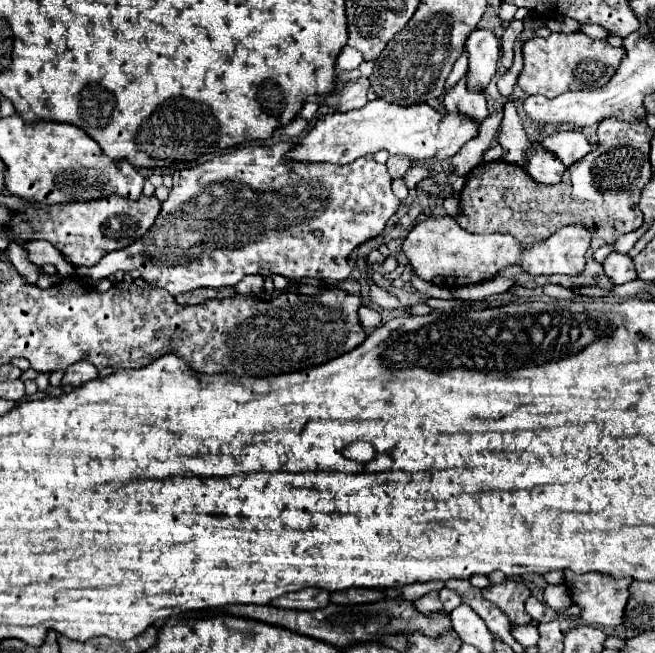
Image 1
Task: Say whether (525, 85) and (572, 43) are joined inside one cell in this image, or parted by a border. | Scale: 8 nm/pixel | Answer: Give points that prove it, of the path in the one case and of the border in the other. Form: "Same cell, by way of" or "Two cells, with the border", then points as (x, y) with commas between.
Same cell, by way of (548, 68)

